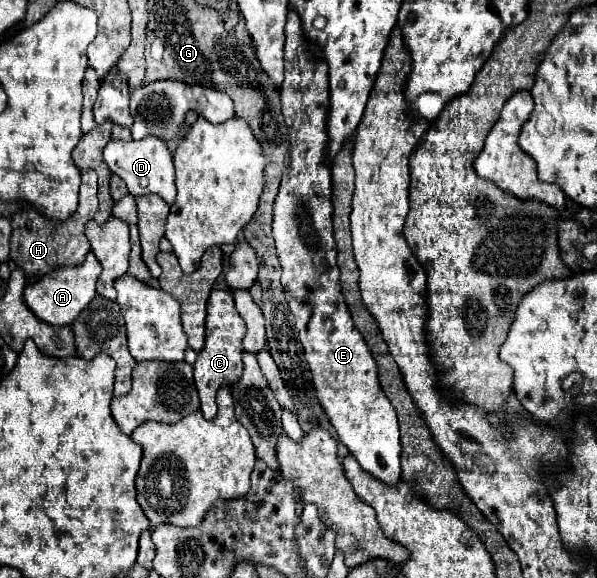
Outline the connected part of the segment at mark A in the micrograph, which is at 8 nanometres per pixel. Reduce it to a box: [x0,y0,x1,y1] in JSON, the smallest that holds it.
[23,252,101,326]

